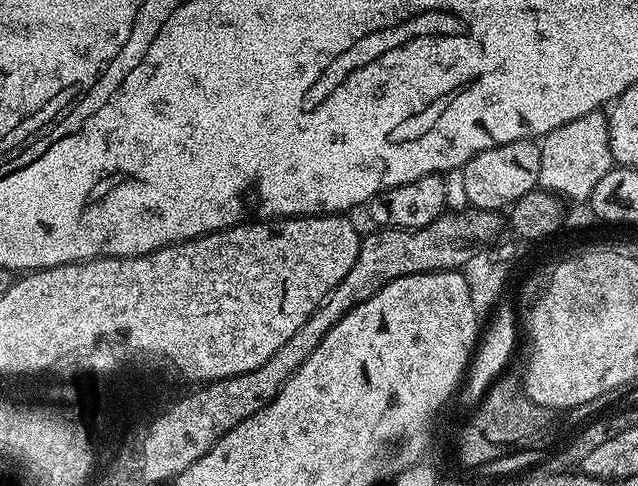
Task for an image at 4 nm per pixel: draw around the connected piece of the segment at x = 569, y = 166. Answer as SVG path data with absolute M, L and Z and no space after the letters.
M604 110L583 113L567 125L559 125L540 140L539 187L562 200L584 204L592 195L595 185L613 170L613 154L609 144L609 116Z

